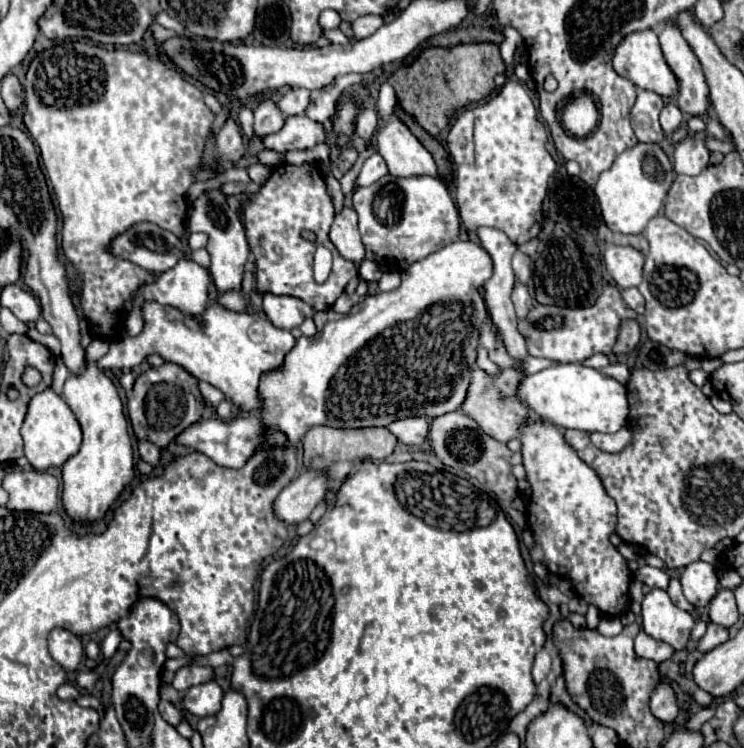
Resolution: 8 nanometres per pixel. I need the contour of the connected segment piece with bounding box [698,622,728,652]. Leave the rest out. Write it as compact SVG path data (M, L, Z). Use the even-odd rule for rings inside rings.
M708 624L708 630L706 630L706 634L704 634L704 638L700 640L700 644L698 644L698 648L702 650L702 652L708 652L708 650L712 650L712 648L716 648L718 644L722 644L722 642L726 642L728 640L728 628L724 628L724 626L716 626L716 624Z

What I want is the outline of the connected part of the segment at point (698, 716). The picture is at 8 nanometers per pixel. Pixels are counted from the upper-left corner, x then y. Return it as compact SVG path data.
M704 707L692 715L686 722L686 727L692 731L699 731L702 725L713 718L715 710L712 707Z

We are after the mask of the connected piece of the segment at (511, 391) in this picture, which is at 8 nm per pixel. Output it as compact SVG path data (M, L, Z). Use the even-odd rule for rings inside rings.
M506 368L498 380L492 380L486 376L486 372L482 370L474 370L472 372L472 384L470 384L470 390L468 390L468 396L466 396L466 402L462 404L462 410L474 418L478 422L478 426L490 436L490 438L496 438L498 442L510 442L514 438L520 436L520 426L530 422L530 412L528 408L516 400L516 386L520 382L522 374L514 368ZM500 394L504 394L506 398L500 398Z

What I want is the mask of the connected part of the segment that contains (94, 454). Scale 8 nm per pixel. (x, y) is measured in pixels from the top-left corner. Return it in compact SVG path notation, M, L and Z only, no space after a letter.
M96 336L86 348L86 364L82 374L70 376L64 384L64 400L72 408L82 426L82 446L62 466L62 502L66 512L78 522L94 522L106 514L114 500L122 494L124 486L134 478L132 440L128 422L124 418L122 400L114 382L98 366L98 358L108 352L108 340Z

